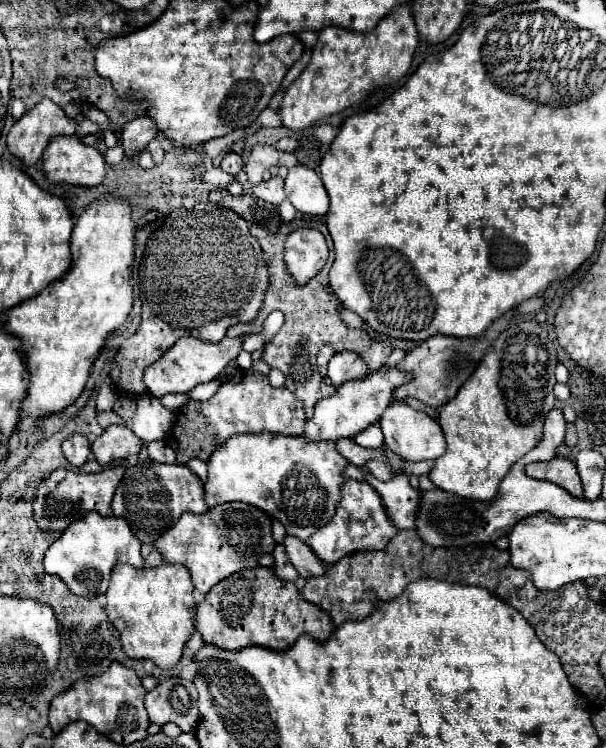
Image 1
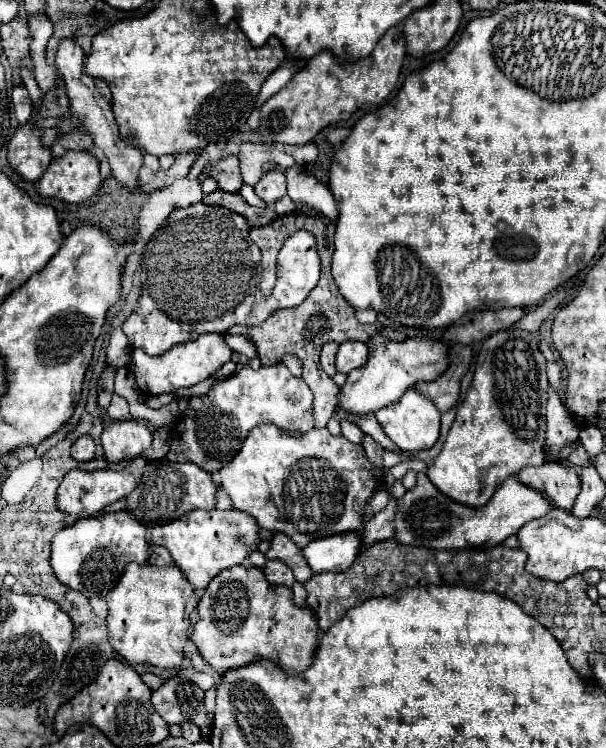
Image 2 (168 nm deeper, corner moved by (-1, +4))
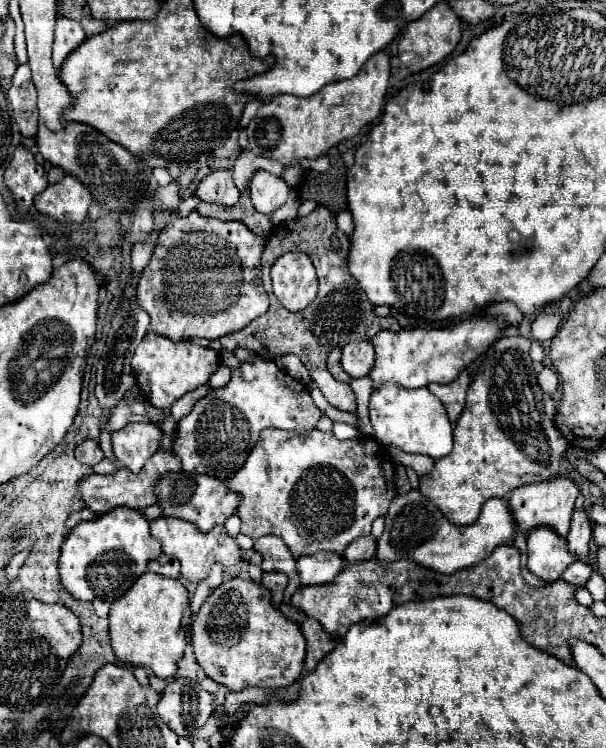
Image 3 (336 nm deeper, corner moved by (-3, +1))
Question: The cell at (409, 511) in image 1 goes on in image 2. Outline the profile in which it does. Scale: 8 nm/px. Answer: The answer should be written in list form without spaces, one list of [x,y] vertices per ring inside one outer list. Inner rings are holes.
[[[391,498],[389,506],[381,512],[377,512],[363,528],[363,538],[361,538],[361,546],[367,548],[375,542],[383,542],[383,540],[391,540],[393,538],[393,512],[395,512],[395,498]]]

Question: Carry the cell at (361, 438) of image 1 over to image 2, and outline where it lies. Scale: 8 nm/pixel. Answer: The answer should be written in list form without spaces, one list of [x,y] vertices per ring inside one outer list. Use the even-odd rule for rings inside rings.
[[[341,420],[341,434],[343,434],[347,440],[357,442],[357,444],[361,444],[361,442],[363,442],[363,436],[365,436],[355,424],[351,424],[351,422],[347,422],[347,420]]]

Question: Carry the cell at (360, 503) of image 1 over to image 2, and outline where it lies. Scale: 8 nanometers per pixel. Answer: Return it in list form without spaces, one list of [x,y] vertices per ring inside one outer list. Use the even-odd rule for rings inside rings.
[[[339,534],[339,538],[321,538],[303,548],[303,558],[315,574],[345,572],[361,550],[359,536],[361,534]]]

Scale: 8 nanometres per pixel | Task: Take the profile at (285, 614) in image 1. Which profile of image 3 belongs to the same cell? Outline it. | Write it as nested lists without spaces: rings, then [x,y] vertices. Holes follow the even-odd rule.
[[[251,579],[223,581],[201,605],[193,619],[193,651],[203,671],[231,691],[247,687],[281,689],[303,671],[305,637],[299,623],[287,619],[271,601],[267,589]]]

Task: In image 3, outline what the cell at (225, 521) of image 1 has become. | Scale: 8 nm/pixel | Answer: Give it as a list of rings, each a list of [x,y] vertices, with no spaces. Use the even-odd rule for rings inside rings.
[[[159,517],[159,519],[151,521],[151,535],[157,541],[161,541],[165,555],[179,559],[179,563],[181,563],[181,577],[191,581],[191,583],[199,583],[199,581],[207,579],[207,575],[209,575],[213,565],[221,565],[225,569],[231,569],[231,567],[237,567],[243,561],[241,559],[241,547],[225,531],[223,525],[213,527],[209,533],[201,533],[193,523],[189,523],[185,519]]]

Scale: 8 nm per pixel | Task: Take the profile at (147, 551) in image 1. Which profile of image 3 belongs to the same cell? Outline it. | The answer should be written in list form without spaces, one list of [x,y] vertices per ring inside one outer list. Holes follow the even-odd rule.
[[[159,555],[157,559],[149,561],[147,569],[153,571],[153,573],[157,573],[157,575],[173,577],[173,579],[177,579],[177,577],[181,575],[181,571],[179,571],[179,569],[181,569],[181,567],[179,567],[179,561],[173,559],[173,557],[165,557],[165,555]]]

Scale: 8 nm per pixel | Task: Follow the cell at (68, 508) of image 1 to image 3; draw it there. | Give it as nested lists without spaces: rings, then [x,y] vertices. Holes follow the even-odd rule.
[[[159,449],[143,467],[141,473],[129,473],[129,469],[119,469],[113,475],[89,475],[85,479],[81,479],[79,485],[79,493],[81,499],[85,503],[85,507],[89,507],[95,513],[105,513],[111,511],[115,507],[133,507],[133,509],[141,509],[147,505],[155,503],[155,493],[153,493],[153,485],[157,481],[159,475],[163,473],[171,473],[171,471],[181,471],[181,463],[171,455],[171,451],[163,451]]]

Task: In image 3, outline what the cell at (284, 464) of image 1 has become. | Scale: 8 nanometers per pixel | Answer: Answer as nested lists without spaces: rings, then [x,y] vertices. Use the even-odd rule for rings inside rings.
[[[265,429],[265,433],[261,433],[257,445],[251,449],[245,465],[233,475],[233,479],[229,481],[229,489],[237,491],[241,495],[241,501],[239,501],[239,517],[241,517],[241,533],[253,537],[253,539],[259,539],[263,535],[277,535],[285,541],[285,545],[291,549],[293,557],[299,557],[299,555],[311,555],[311,553],[317,553],[317,551],[333,551],[333,553],[343,553],[345,547],[355,541],[357,537],[363,537],[363,535],[369,535],[371,533],[371,523],[379,517],[379,515],[385,515],[387,509],[389,509],[389,503],[393,501],[393,497],[397,495],[397,487],[395,487],[395,481],[393,481],[393,463],[389,461],[389,453],[387,449],[377,443],[375,439],[353,439],[353,441],[339,441],[333,431],[311,431],[311,433],[303,433],[303,435],[289,435],[281,429]]]

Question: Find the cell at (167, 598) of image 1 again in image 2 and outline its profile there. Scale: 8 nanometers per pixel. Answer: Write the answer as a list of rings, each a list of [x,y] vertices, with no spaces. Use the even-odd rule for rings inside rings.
[[[129,564],[125,568],[123,578],[111,590],[111,594],[105,596],[107,606],[109,606],[109,616],[107,616],[107,628],[109,628],[109,644],[111,648],[123,656],[129,664],[151,664],[161,670],[179,670],[183,662],[183,648],[189,640],[187,630],[189,630],[189,614],[197,608],[197,596],[183,578],[183,572],[177,566],[165,566],[157,568],[151,564]]]

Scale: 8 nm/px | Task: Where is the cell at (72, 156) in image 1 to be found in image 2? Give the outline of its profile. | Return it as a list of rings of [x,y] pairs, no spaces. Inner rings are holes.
[[[71,150],[63,158],[53,160],[49,164],[47,172],[43,174],[43,178],[37,184],[37,192],[41,198],[57,198],[57,200],[67,202],[67,204],[81,204],[81,202],[89,200],[93,194],[97,194],[99,184],[101,184],[101,176],[99,176],[97,158],[91,156],[89,152]]]

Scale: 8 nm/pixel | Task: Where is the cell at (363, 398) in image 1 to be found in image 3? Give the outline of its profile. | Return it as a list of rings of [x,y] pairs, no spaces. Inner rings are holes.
[[[493,317],[465,319],[447,329],[403,329],[399,333],[381,331],[371,343],[375,347],[375,365],[369,371],[373,391],[385,383],[397,383],[403,389],[419,389],[429,383],[453,381],[471,361],[475,361],[491,343],[501,337],[505,323]]]

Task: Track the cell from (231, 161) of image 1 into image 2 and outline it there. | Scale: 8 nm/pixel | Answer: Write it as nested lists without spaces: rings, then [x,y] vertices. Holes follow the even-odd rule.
[[[227,156],[221,158],[217,164],[211,166],[209,176],[217,182],[219,190],[223,192],[239,192],[241,188],[241,178],[239,178],[239,160],[237,156]]]

